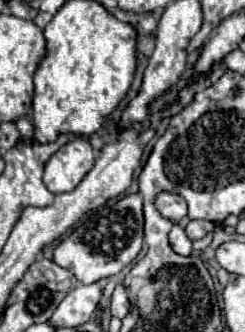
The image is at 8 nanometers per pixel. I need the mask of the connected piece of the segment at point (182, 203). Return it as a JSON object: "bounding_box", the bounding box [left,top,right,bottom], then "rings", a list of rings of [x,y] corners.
{"bounding_box":[156,192,186,222],"rings":[[[160,192],[156,196],[156,208],[164,218],[172,222],[178,222],[186,216],[186,200],[174,192]]]}

